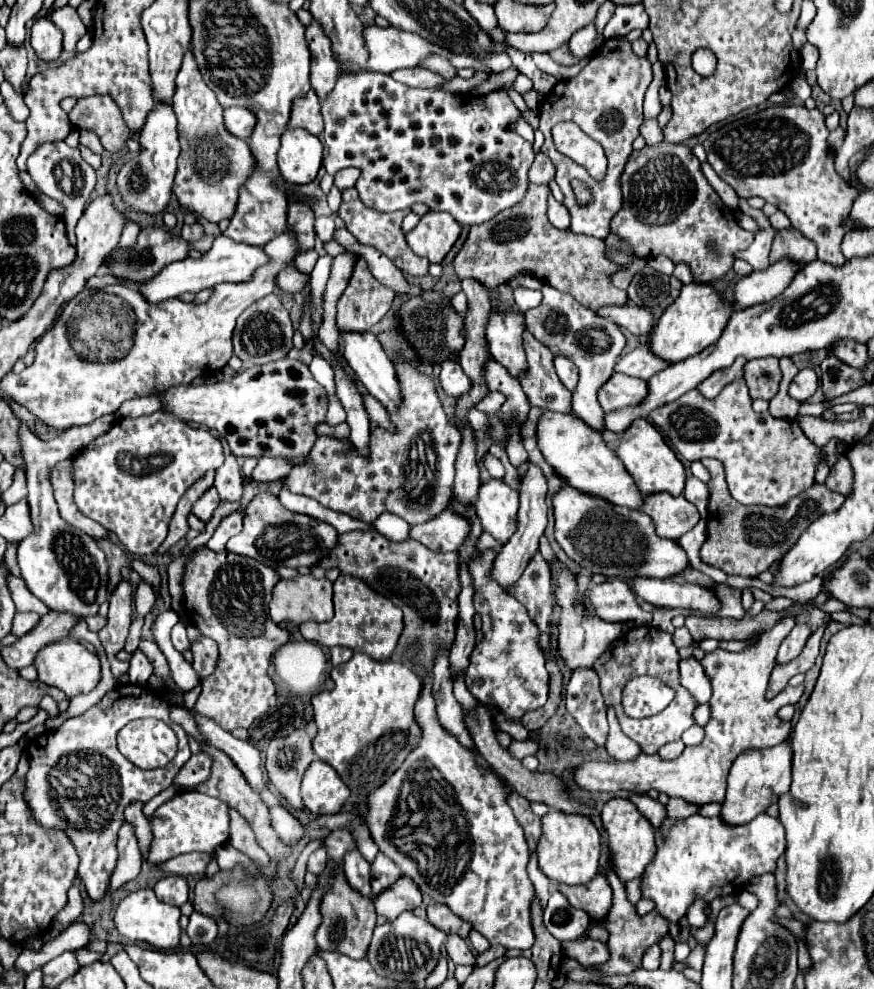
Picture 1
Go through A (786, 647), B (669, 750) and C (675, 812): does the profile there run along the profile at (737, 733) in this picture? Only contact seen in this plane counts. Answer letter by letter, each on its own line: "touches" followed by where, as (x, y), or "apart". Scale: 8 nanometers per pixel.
A: touches (780, 644)
B: touches (673, 758)
C: touches (686, 800)

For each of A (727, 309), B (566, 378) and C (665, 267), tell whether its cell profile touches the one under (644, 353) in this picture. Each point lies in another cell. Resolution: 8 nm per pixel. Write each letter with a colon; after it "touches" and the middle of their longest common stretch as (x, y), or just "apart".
A: touches (657, 354)
B: apart
C: apart

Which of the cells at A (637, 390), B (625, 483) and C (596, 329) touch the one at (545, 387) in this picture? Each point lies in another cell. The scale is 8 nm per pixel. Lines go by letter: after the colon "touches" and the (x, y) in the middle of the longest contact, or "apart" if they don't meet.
A: apart
B: touches (558, 411)
C: touches (540, 342)

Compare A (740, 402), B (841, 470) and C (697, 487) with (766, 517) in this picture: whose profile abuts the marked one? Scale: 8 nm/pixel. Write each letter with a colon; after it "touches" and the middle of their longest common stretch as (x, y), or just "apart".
A: touches (754, 503)
B: touches (834, 489)
C: touches (708, 501)

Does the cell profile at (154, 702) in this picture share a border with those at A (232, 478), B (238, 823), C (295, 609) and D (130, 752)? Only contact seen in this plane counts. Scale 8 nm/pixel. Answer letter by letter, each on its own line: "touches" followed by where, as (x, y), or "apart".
A: apart
B: apart
C: apart
D: touches (130, 760)

